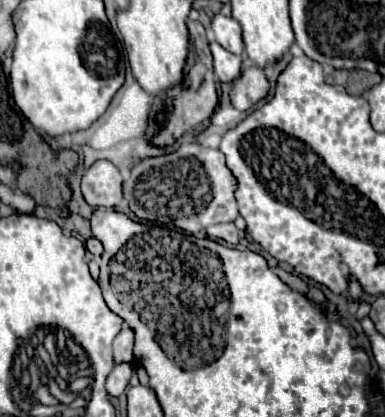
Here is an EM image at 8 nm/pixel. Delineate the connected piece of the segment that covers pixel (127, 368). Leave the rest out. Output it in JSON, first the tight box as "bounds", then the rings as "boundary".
{"bounds":[106,362,134,396],"boundary":[[[128,362],[116,364],[114,370],[110,372],[108,380],[106,380],[106,390],[108,390],[108,394],[110,394],[110,396],[120,396],[120,394],[126,390],[132,372],[134,372],[132,364],[128,364]]]}

